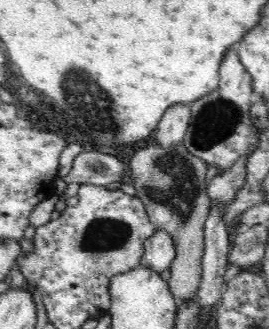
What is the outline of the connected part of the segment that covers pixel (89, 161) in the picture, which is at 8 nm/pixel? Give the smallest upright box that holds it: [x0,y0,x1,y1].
[63,151,128,186]

